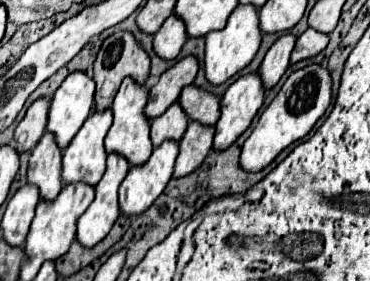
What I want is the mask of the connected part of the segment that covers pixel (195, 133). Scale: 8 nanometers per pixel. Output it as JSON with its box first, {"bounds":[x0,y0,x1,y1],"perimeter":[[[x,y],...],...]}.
{"bounds":[173,122,215,178],"perimeter":[[[189,122],[189,128],[179,144],[179,156],[175,162],[173,178],[187,176],[201,166],[201,162],[213,148],[213,134],[215,126],[197,126],[197,122]]]}

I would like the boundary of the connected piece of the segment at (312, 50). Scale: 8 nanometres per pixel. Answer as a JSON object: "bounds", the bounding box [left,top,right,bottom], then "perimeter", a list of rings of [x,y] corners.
{"bounds":[291,28,329,64],"perimeter":[[[307,28],[299,38],[297,38],[297,44],[295,44],[295,50],[291,54],[291,64],[303,60],[303,58],[311,58],[315,54],[319,54],[325,46],[329,44],[329,36],[327,34],[321,34],[317,30],[311,30]]]}

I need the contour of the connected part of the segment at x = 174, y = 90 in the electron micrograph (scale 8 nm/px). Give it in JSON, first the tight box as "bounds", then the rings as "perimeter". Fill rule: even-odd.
{"bounds":[145,56,199,118],"perimeter":[[[185,56],[179,62],[175,62],[169,70],[165,70],[159,78],[159,82],[149,92],[149,102],[145,108],[145,114],[149,118],[155,118],[163,114],[181,94],[181,90],[187,84],[193,84],[199,70],[199,60],[195,56]]]}

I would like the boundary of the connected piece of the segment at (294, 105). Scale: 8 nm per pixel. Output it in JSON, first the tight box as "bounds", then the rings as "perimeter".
{"bounds":[241,64,333,172],"perimeter":[[[309,64],[305,68],[291,72],[287,82],[281,86],[275,100],[265,108],[255,130],[251,132],[251,136],[243,144],[243,150],[241,150],[243,170],[259,172],[283,148],[297,142],[305,134],[309,134],[309,130],[325,114],[325,110],[331,102],[331,86],[333,86],[333,80],[331,80],[331,70],[327,68],[327,64]]]}

